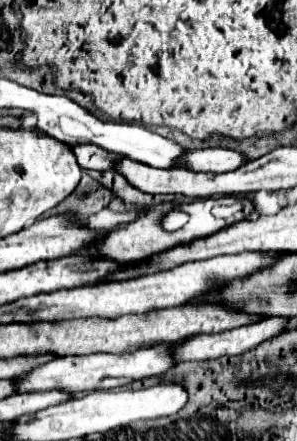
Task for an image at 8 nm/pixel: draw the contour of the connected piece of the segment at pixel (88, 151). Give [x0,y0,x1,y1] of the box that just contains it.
[71,145,119,171]

